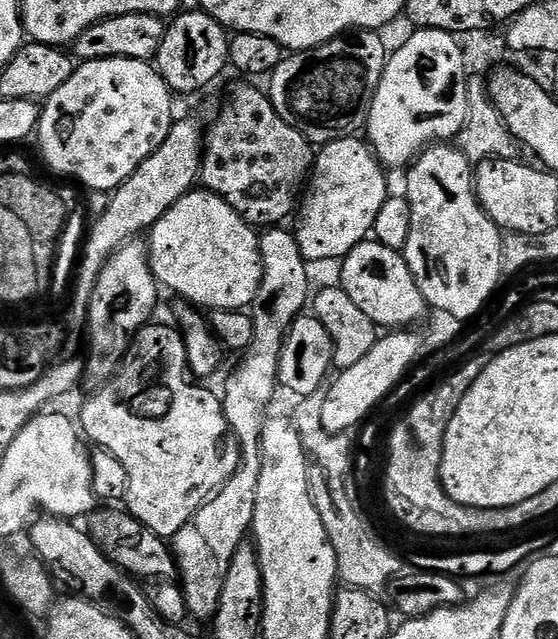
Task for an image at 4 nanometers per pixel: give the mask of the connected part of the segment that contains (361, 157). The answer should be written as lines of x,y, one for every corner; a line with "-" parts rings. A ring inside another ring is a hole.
359,135
343,136
315,153
310,179
298,205
300,221
294,227
298,250
302,250
305,260
340,262
354,246
369,239
378,210
382,210
390,195
384,175
386,169
377,160
371,144

